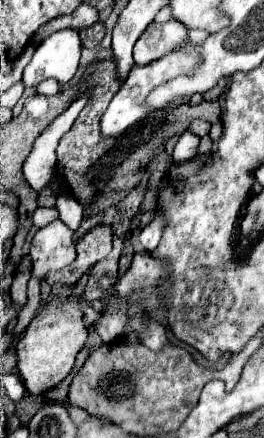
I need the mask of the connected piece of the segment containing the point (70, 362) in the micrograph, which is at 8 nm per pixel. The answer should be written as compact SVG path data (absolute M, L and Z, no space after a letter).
M66 297L66 299L52 299L46 307L42 307L26 331L22 333L16 345L18 357L18 373L24 381L24 387L32 395L46 393L48 389L56 387L74 367L78 351L84 347L88 339L88 329L84 321L84 307L88 303L80 297Z

